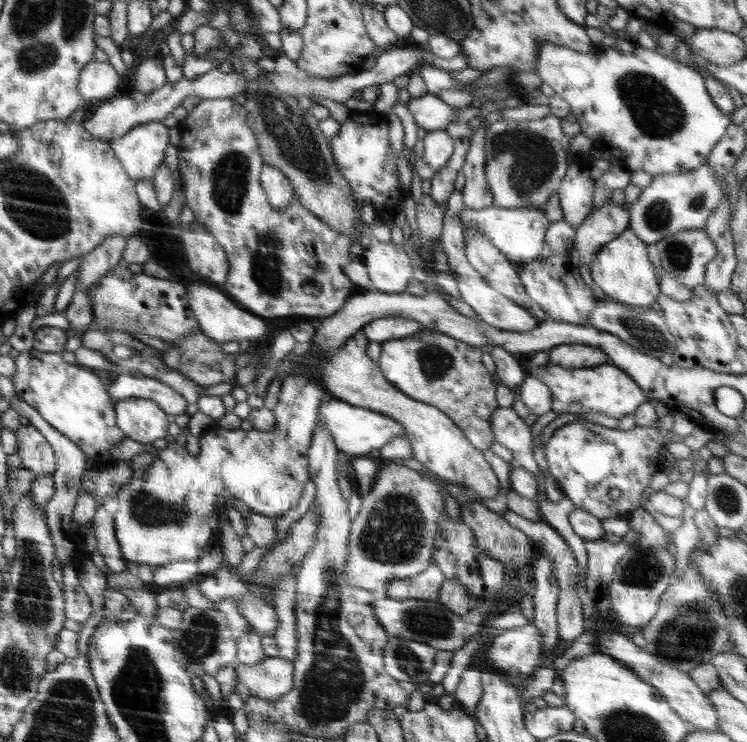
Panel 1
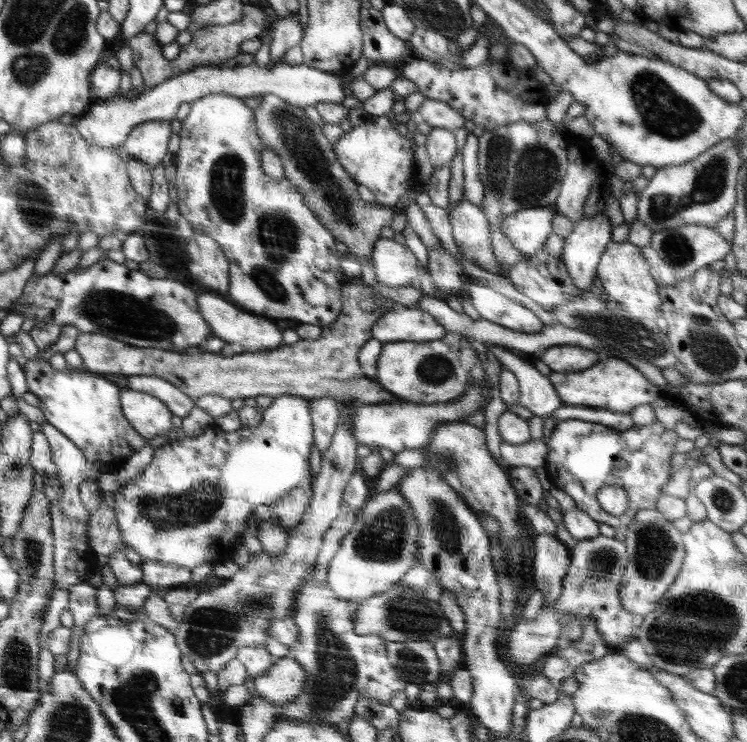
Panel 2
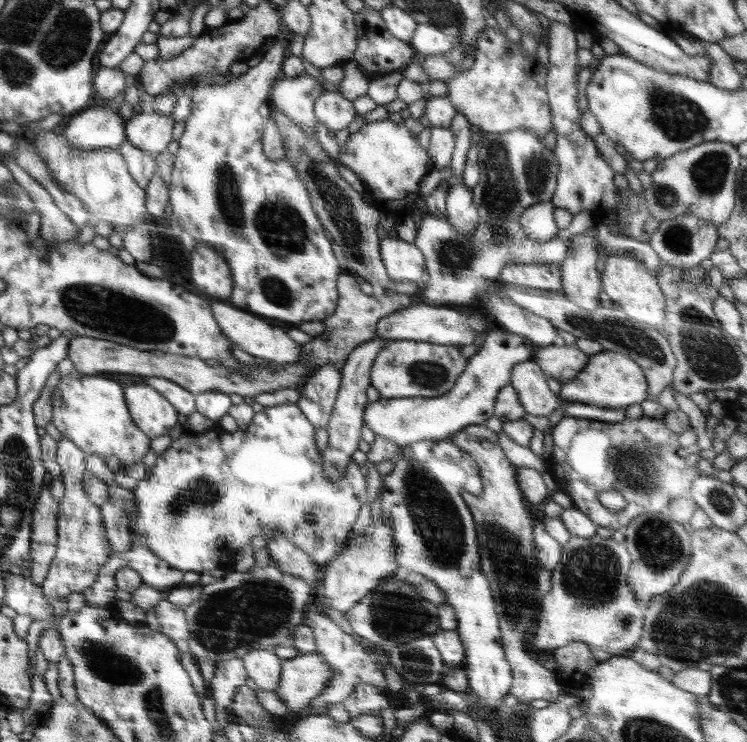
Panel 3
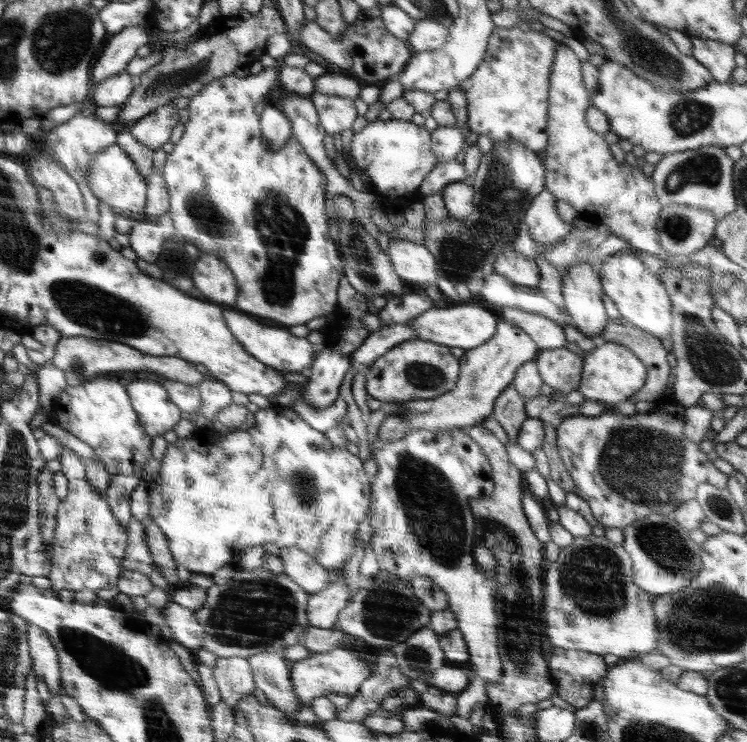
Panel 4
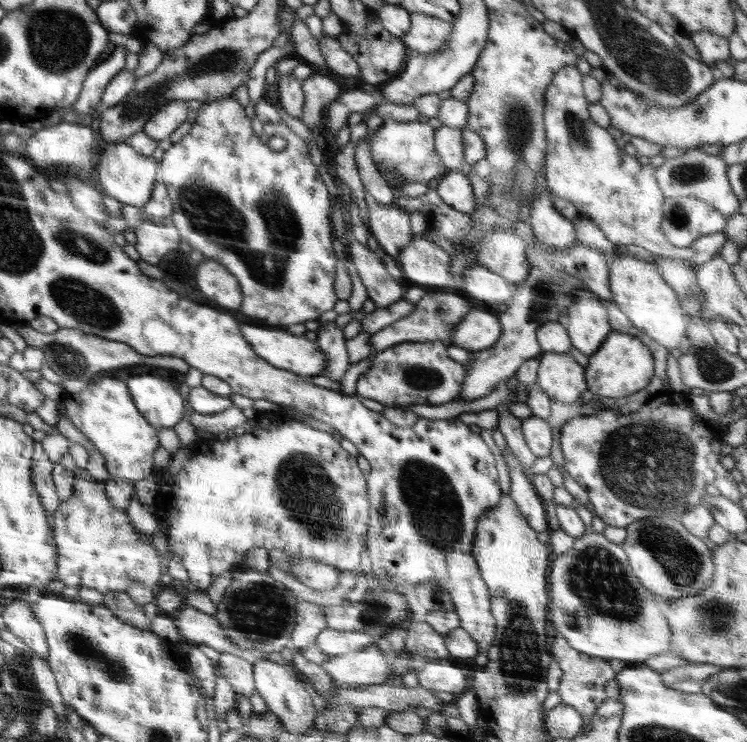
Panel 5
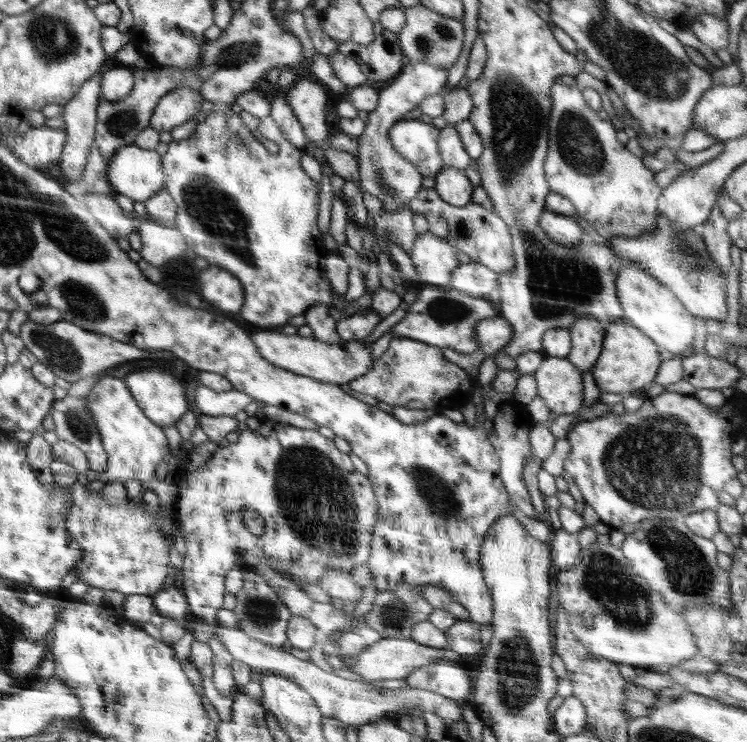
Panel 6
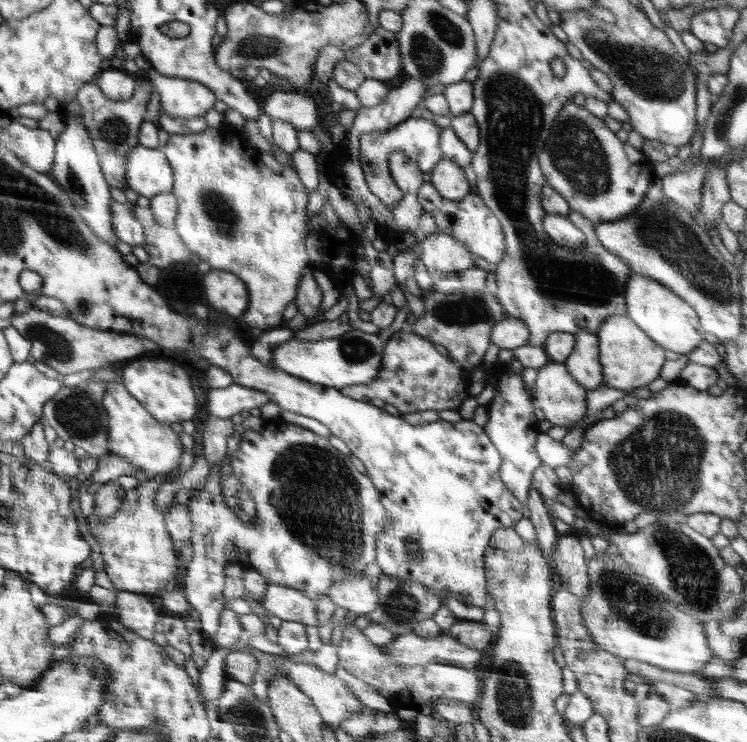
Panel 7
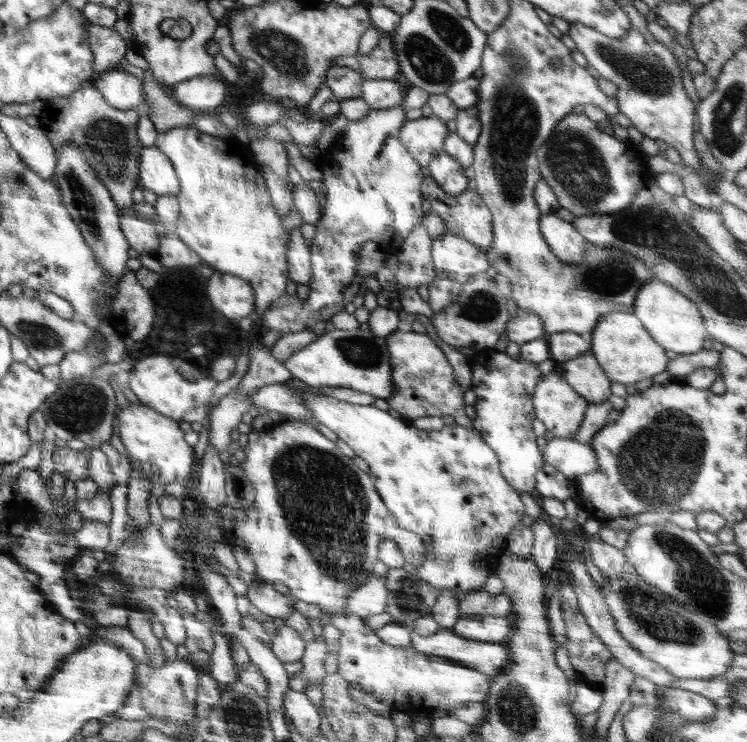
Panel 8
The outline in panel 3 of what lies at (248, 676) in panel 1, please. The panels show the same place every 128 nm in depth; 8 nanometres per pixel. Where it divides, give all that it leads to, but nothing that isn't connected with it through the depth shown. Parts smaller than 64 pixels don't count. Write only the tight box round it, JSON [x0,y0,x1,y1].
[274,653,333,713]

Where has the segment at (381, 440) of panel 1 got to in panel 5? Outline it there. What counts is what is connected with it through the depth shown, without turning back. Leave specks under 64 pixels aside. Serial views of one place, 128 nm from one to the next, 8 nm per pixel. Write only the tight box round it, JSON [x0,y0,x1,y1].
[458,240,613,402]

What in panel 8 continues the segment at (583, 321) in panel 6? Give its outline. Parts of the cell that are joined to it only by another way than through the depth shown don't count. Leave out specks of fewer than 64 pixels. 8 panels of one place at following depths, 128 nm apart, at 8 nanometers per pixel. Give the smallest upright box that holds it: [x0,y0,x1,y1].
[562,350,611,404]

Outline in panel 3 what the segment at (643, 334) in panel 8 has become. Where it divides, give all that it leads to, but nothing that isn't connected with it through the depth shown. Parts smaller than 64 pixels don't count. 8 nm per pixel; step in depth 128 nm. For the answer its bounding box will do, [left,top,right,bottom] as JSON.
[559,350,647,409]

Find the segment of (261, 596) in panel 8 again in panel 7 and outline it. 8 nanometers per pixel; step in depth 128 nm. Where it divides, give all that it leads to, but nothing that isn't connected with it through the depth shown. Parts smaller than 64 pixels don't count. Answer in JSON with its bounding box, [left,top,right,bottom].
[262,583,318,626]

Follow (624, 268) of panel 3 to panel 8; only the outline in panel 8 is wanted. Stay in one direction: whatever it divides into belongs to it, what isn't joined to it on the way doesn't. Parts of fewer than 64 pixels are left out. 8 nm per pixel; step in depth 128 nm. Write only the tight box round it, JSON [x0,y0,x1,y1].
[632,278,709,355]

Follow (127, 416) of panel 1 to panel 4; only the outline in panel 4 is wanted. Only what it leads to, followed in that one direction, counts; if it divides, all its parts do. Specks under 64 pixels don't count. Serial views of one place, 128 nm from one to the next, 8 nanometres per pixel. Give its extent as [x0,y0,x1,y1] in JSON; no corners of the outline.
[127,380,181,436]

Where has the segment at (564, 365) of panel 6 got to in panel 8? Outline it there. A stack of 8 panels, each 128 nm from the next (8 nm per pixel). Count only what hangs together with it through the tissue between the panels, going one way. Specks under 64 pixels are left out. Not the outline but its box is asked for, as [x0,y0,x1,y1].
[533,372,588,439]

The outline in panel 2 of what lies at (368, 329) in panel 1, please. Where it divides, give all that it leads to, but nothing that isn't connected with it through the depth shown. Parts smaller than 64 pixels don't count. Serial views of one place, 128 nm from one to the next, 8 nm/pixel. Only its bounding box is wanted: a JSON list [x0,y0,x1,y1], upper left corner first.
[372,307,447,343]

